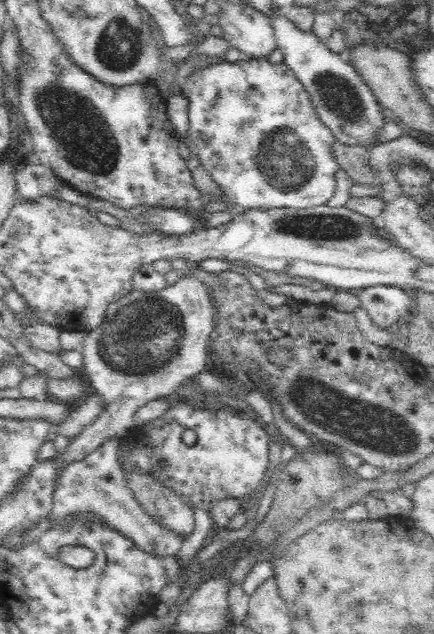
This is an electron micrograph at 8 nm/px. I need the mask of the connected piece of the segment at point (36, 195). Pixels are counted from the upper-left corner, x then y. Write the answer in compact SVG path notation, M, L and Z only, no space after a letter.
M27 164L25 168L17 169L16 185L19 198L35 201L52 192L57 193L62 184L51 168Z

